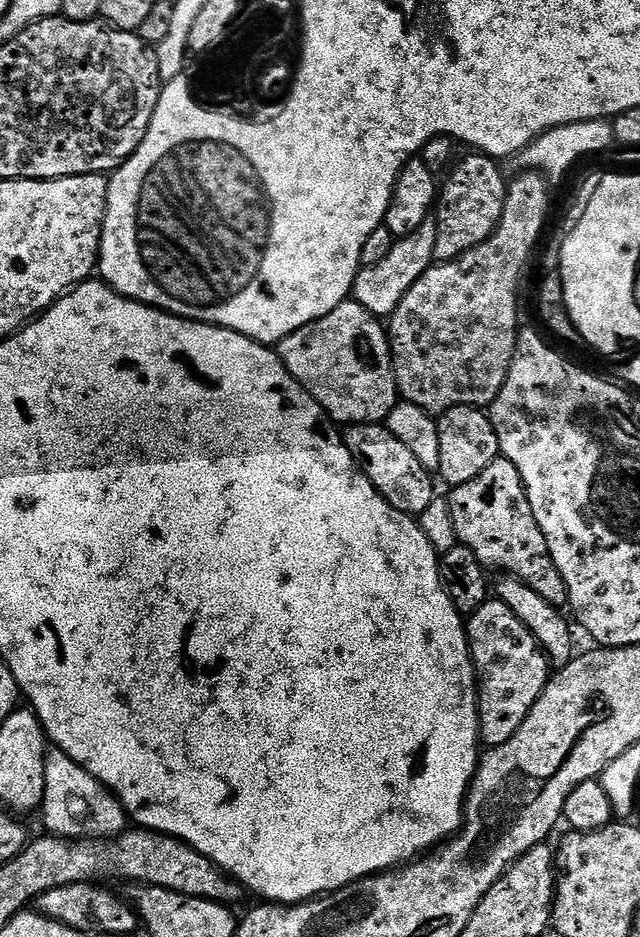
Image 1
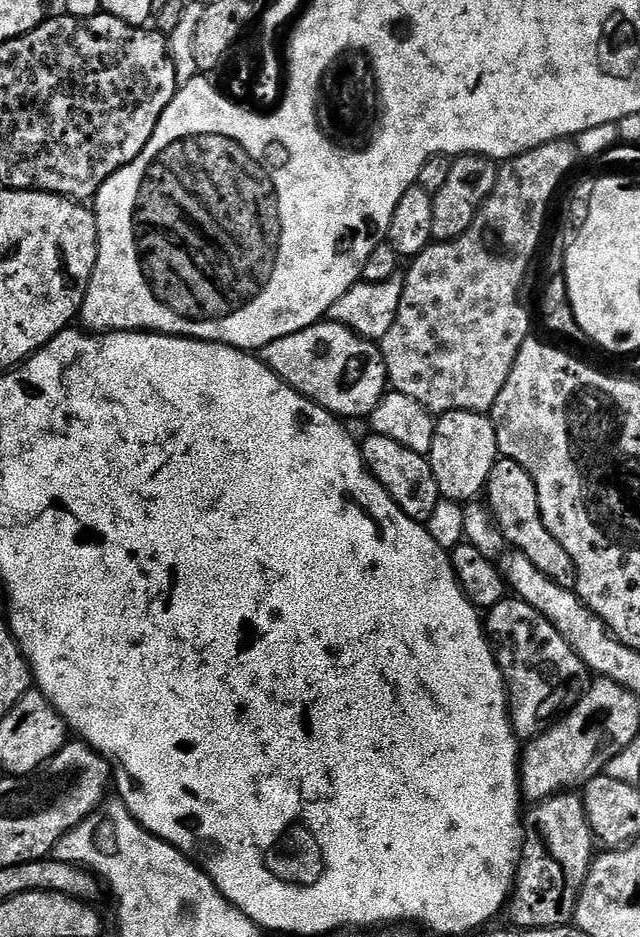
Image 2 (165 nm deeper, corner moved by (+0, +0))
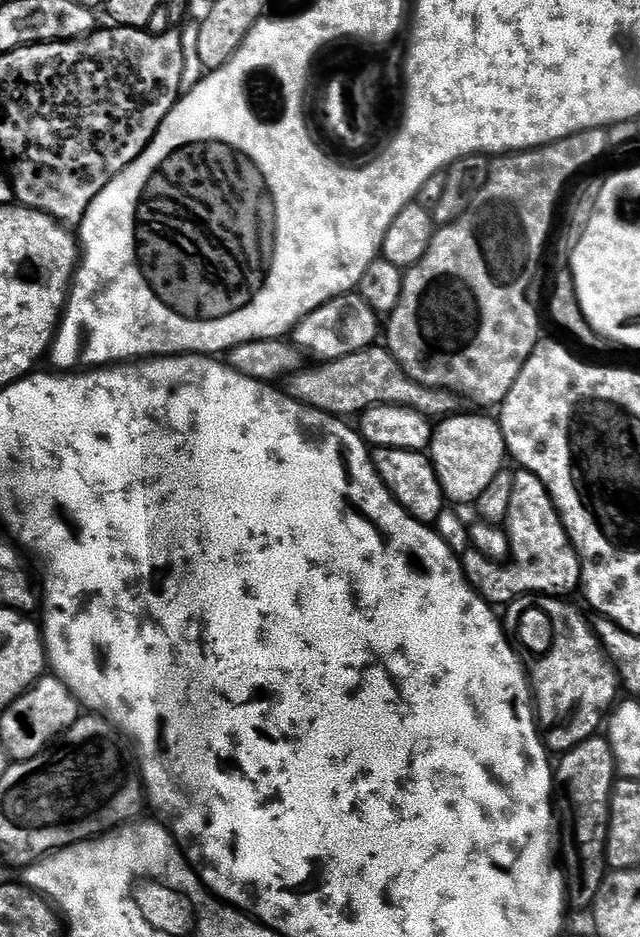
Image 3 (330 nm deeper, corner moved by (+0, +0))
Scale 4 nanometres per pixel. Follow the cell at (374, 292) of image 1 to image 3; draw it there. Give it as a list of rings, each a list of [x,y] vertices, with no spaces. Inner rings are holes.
[[[358,294],[339,296],[326,302],[318,310],[314,310],[296,325],[290,333],[291,343],[305,353],[313,352],[320,362],[346,358],[350,354],[358,354],[358,350],[366,350],[377,343],[376,335],[382,332],[382,320],[378,313],[366,306],[366,302]]]

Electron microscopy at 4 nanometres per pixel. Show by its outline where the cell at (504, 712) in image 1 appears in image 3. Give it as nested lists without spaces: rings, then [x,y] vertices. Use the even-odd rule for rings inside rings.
[[[543,594],[519,596],[507,605],[502,623],[516,655],[524,661],[524,666],[532,685],[534,707],[539,731],[545,748],[552,754],[563,754],[578,746],[584,740],[591,740],[601,731],[606,717],[617,703],[616,688],[618,677],[607,652],[596,638],[593,625],[584,621],[584,616],[563,599]]]

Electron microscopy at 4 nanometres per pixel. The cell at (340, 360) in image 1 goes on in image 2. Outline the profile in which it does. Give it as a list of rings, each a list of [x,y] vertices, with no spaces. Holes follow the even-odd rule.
[[[335,322],[311,324],[306,330],[270,342],[259,349],[265,366],[274,370],[298,394],[337,418],[371,417],[389,387],[384,356],[373,341]]]

